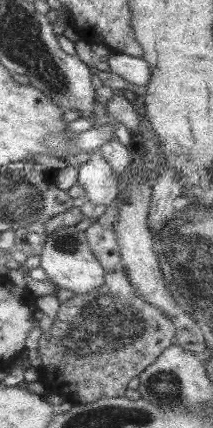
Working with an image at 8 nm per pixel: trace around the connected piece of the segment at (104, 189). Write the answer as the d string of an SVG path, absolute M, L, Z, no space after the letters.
M99 150L92 152L87 164L78 169L77 184L85 189L87 202L95 205L111 205L119 195L115 173Z

